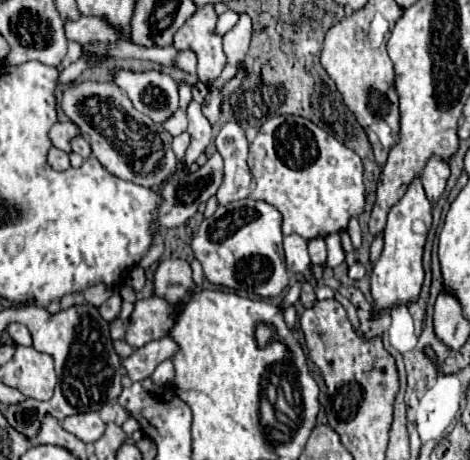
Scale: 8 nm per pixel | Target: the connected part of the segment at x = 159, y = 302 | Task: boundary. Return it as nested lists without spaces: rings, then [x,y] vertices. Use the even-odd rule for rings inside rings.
[[[147,297],[135,301],[135,309],[129,319],[125,341],[131,347],[143,347],[153,339],[161,339],[173,327],[173,309],[161,297]]]

